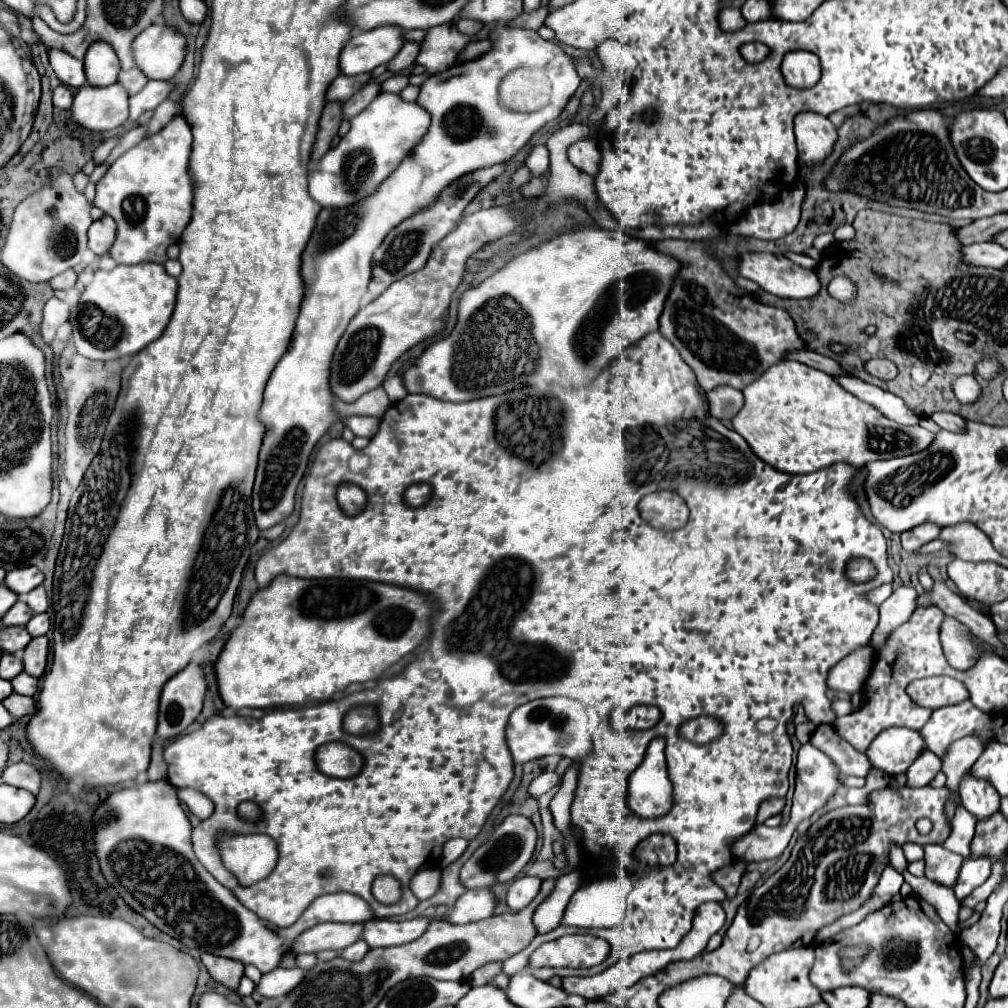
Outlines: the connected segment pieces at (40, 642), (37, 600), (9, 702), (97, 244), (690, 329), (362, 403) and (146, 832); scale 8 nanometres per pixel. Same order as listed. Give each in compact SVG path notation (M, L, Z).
M47 636L33 638L31 644L27 644L27 648L23 652L25 672L39 678L45 672L45 666L47 666L47 652L49 652L49 638Z
M43 586L35 588L35 592L29 592L27 596L19 596L33 612L45 612L47 606L49 606L49 600L47 600L47 592Z
M15 692L3 700L3 706L5 706L15 718L23 718L23 716L35 714L35 700L29 698L29 696L15 694Z
M105 214L103 218L95 220L89 228L89 248L95 254L105 254L111 248L111 242L115 240L115 232L117 232L117 226L111 216Z
M661 240L655 246L685 264L665 302L659 330L695 370L703 390L709 392L717 386L743 390L767 368L783 362L789 352L807 348L797 334L793 318L783 308L755 300L755 296L741 290L735 280L723 272L721 262L713 254L711 242Z
M381 386L367 392L365 396L361 396L359 400L355 400L351 404L343 404L341 400L333 402L333 410L337 410L343 418L355 416L355 414L367 414L367 416L381 418L389 406L391 406L391 402L387 398L387 392Z
M167 780L133 784L109 794L93 812L93 826L101 872L127 906L187 948L253 964L263 974L277 968L303 930L321 922L365 922L373 918L365 900L337 892L315 898L293 926L273 932L197 862L191 848L189 818L179 804L177 790Z

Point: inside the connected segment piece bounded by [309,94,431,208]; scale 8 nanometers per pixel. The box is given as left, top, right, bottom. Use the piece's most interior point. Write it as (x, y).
(382, 135)

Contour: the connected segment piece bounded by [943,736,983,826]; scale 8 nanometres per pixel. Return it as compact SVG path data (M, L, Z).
M969 736L969 738L957 740L957 744L951 746L947 756L943 758L943 774L947 776L945 786L949 790L953 790L953 798L949 798L947 806L945 806L949 826L951 826L951 820L955 816L955 810L957 810L955 800L959 800L959 784L961 784L963 776L967 774L967 770L973 766L973 762L981 756L981 752L983 752L981 742L975 736L973 736L973 740Z

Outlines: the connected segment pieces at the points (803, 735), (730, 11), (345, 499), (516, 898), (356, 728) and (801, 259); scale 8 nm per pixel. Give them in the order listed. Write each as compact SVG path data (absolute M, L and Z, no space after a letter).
M807 721L795 726L795 736L801 744L805 744L810 741L811 736L813 735L815 730L816 725L811 721Z
M725 8L725 10L719 14L719 24L721 24L723 30L733 32L733 30L741 30L747 22L743 20L739 8Z
M341 484L337 490L337 500L345 514L359 514L367 504L367 494L353 484Z
M523 876L511 882L509 892L507 892L507 906L517 912L521 908L525 908L531 900L538 894L541 886L539 878L531 878L531 876Z
M353 708L349 710L349 714L345 716L345 722L343 722L343 728L349 732L349 734L369 734L369 732L375 732L377 730L377 714L373 708Z
M786 252L783 254L786 258L789 258L795 264L798 264L807 269L816 269L819 265L819 262L815 261L814 259L810 258L809 256L803 254L797 254L793 252Z

